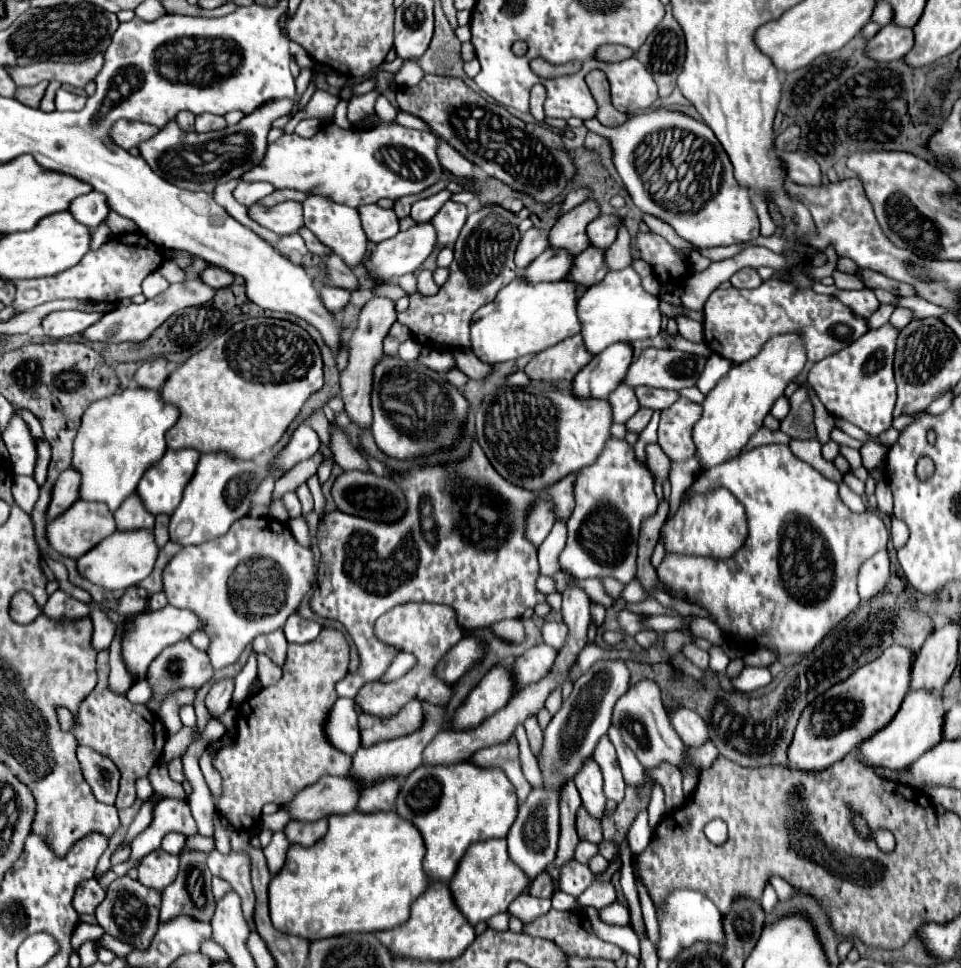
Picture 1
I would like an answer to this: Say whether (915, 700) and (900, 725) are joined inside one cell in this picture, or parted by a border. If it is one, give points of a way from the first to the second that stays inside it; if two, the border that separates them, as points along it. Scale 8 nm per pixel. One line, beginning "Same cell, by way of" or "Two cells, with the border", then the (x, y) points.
Same cell, by way of (913, 713)

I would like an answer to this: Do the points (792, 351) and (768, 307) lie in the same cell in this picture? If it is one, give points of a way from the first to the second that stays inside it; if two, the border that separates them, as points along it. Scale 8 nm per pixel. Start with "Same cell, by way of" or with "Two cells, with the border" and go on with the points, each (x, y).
Two cells, with the border (736, 364), (745, 363), (757, 357), (769, 340), (785, 335), (803, 337), (803, 348), (805, 348), (807, 360)

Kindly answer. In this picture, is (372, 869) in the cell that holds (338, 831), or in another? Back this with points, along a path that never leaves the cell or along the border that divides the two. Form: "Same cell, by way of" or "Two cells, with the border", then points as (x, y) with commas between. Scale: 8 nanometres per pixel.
Same cell, by way of (350, 843)

